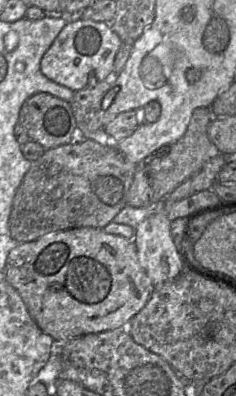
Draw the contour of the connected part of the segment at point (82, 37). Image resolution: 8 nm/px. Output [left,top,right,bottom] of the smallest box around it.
[41,16,121,92]

